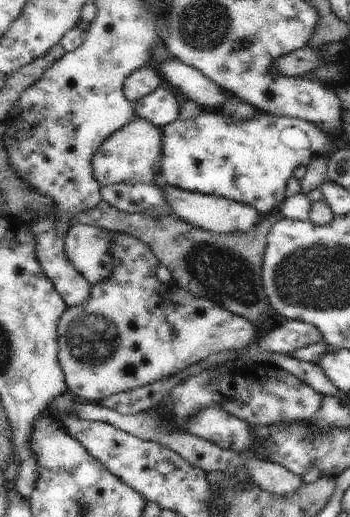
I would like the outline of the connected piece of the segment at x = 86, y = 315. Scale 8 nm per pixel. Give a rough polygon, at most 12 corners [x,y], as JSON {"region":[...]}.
{"region":[[112,234],[114,272],[58,320],[72,397],[100,403],[261,331]]}

